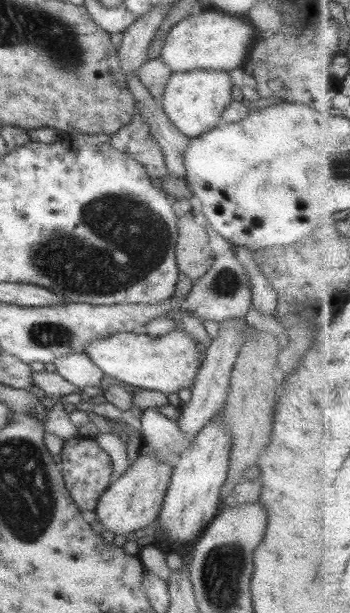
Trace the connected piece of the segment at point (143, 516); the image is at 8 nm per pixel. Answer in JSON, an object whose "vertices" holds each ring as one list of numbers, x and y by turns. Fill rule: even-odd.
{"vertices":[[141,450,136,460,126,469,126,472,98,497,95,504,95,519,103,530,112,534,126,535,152,525,163,505,163,496,171,475,172,464,159,462,153,453]]}

